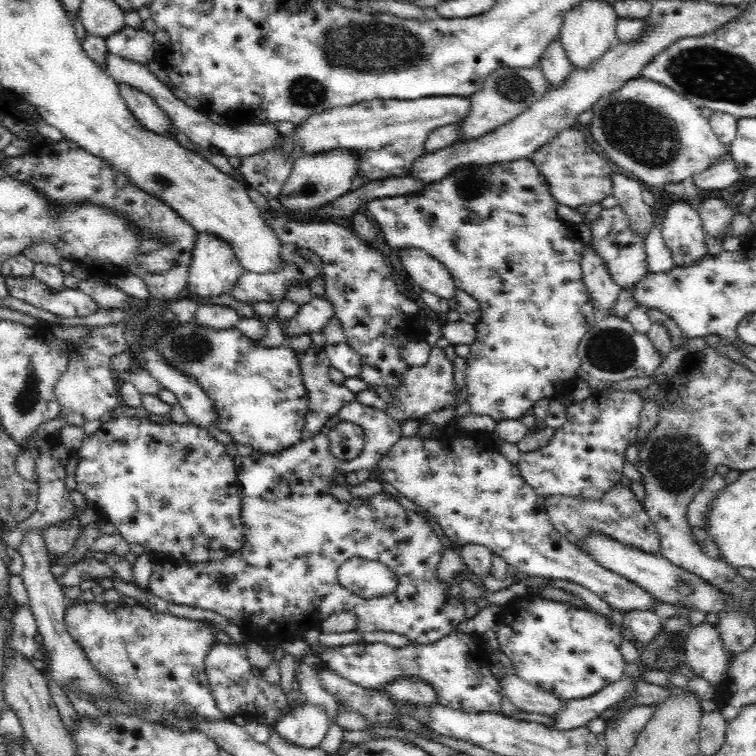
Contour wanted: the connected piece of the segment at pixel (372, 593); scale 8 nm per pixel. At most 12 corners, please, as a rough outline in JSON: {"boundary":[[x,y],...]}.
{"boundary":[[375,560],[341,564],[340,584],[362,598],[388,596],[398,576]]}

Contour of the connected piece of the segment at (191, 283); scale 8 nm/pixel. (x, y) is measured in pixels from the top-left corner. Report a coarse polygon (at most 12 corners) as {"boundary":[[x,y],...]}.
{"boundary":[[196,232],[189,293],[229,294],[243,268],[231,244]]}

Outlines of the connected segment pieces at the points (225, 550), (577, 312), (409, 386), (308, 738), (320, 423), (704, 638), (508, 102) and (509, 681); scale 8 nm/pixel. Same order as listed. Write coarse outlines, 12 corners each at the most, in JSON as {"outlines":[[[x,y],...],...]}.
{"outlines":[[[118,416],[77,490],[177,563],[242,548],[231,448]],[[531,157],[369,200],[480,306],[472,414],[565,394],[599,315]],[[432,347],[391,390],[400,423],[452,405],[453,364]],[[298,705],[277,720],[286,743],[319,748],[328,732],[324,707]],[[312,343],[297,354],[308,395],[304,432],[318,433],[355,400],[330,381],[324,348]],[[712,617],[690,627],[683,648],[695,676],[722,683],[726,655]],[[498,67],[471,97],[458,141],[491,133],[546,93],[540,67]],[[508,672],[500,697],[520,711],[556,714],[566,701]]]}

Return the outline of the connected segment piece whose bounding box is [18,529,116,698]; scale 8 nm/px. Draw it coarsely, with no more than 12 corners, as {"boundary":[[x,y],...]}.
{"boundary":[[41,529],[20,543],[21,573],[57,684],[116,696],[68,632]]}

